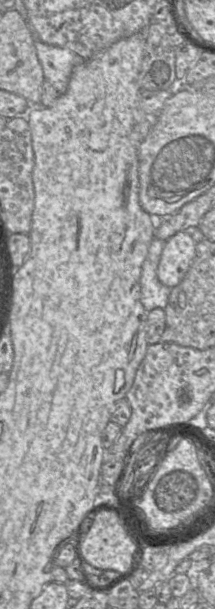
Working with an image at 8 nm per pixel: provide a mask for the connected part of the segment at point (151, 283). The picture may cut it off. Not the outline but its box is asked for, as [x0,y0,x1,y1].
[140,238,171,311]

